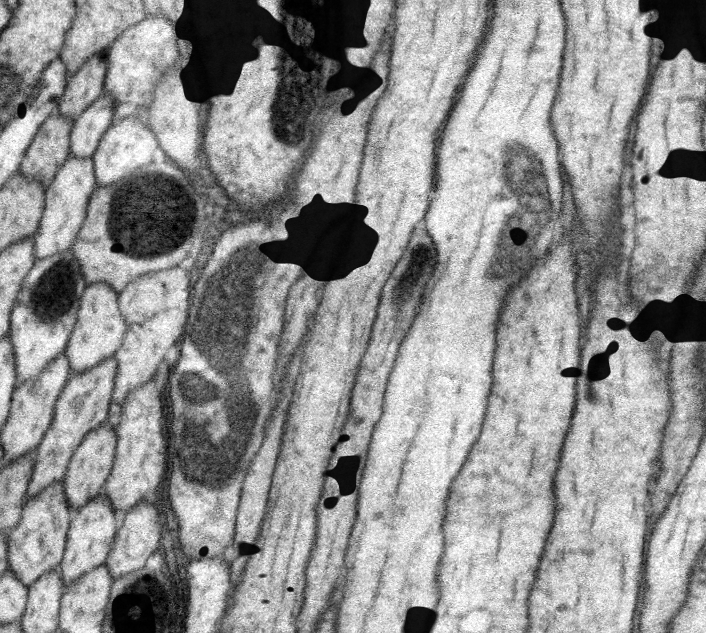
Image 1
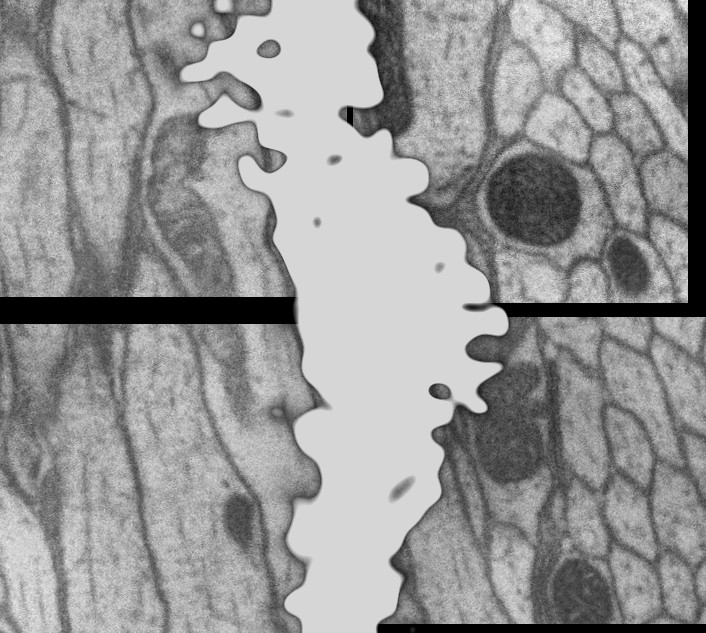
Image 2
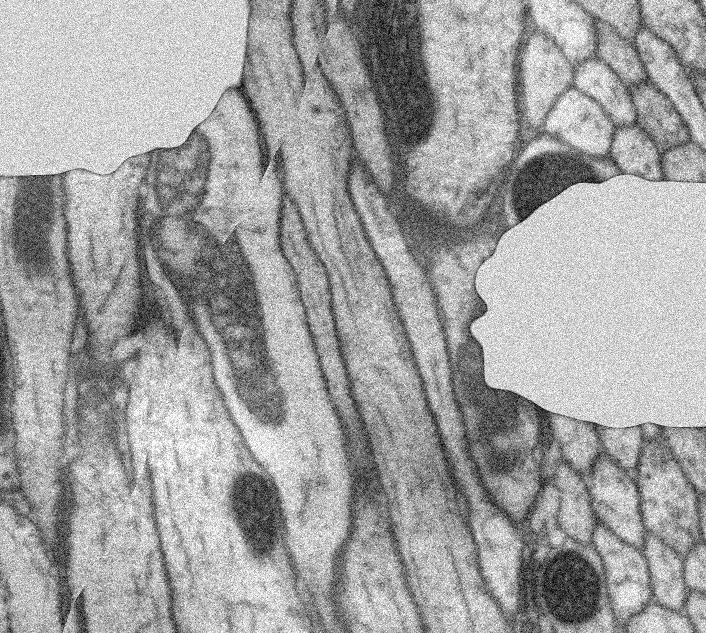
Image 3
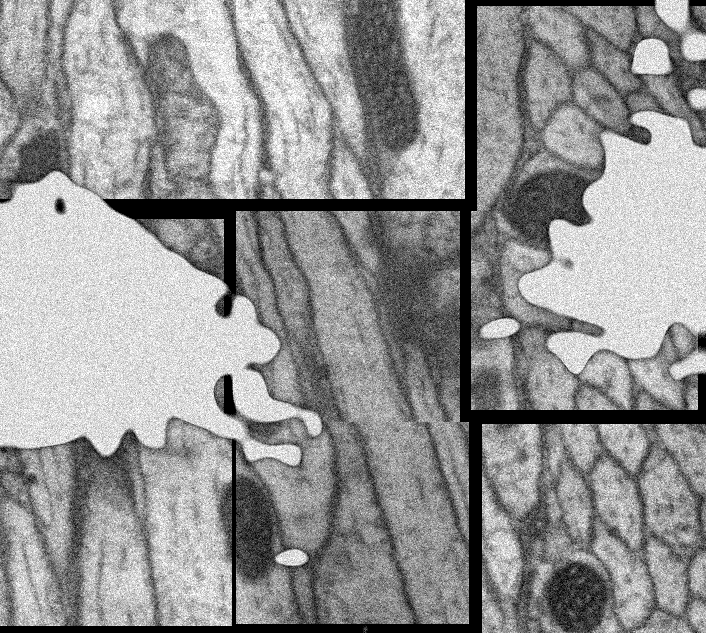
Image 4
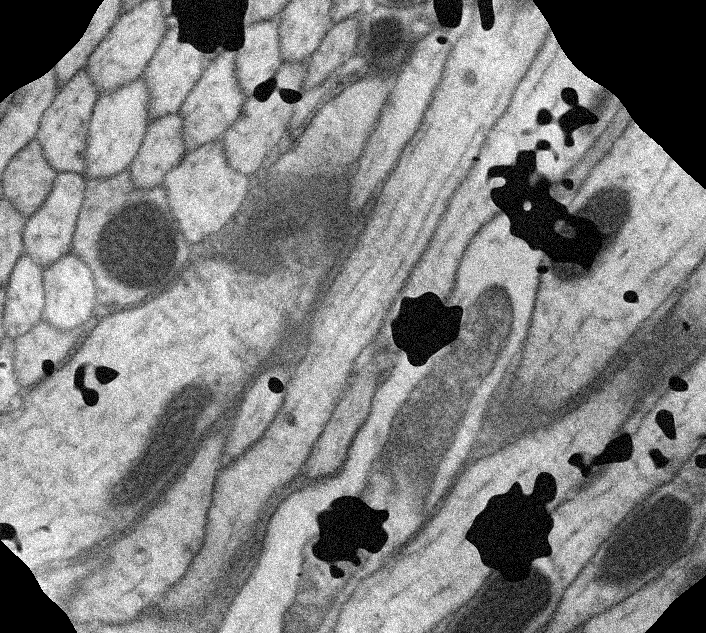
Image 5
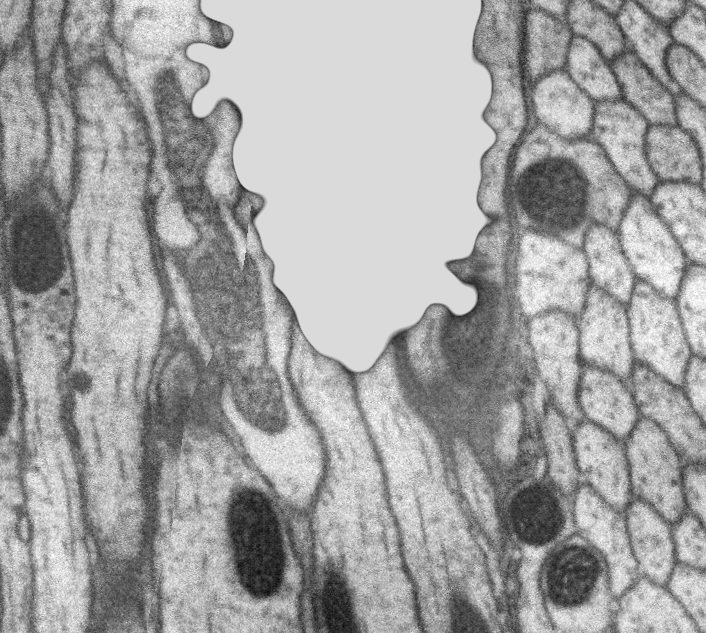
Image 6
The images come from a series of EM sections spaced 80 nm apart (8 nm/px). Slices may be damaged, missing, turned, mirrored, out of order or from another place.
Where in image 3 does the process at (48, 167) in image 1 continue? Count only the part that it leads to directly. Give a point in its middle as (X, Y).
(656, 116)

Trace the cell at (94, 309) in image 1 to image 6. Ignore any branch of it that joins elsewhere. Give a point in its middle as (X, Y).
(608, 269)

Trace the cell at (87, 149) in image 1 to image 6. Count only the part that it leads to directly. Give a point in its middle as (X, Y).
(588, 68)

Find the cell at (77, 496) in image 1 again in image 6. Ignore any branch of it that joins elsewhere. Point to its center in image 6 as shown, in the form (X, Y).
(604, 399)

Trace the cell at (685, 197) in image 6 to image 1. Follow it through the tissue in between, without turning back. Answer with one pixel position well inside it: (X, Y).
(3, 280)

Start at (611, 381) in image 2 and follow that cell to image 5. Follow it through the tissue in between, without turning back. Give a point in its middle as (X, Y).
(216, 101)

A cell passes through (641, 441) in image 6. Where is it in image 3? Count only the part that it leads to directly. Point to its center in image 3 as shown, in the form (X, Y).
(669, 506)

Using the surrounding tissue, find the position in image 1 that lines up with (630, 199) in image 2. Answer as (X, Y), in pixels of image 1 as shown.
(56, 213)

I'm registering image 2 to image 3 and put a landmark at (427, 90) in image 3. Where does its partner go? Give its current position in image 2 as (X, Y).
(402, 89)

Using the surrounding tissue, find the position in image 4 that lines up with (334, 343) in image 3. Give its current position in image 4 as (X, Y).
(317, 355)

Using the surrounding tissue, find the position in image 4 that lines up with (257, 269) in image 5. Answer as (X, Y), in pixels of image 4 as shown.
(442, 278)

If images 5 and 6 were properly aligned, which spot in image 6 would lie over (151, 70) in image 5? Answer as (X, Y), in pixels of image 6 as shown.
(673, 325)

